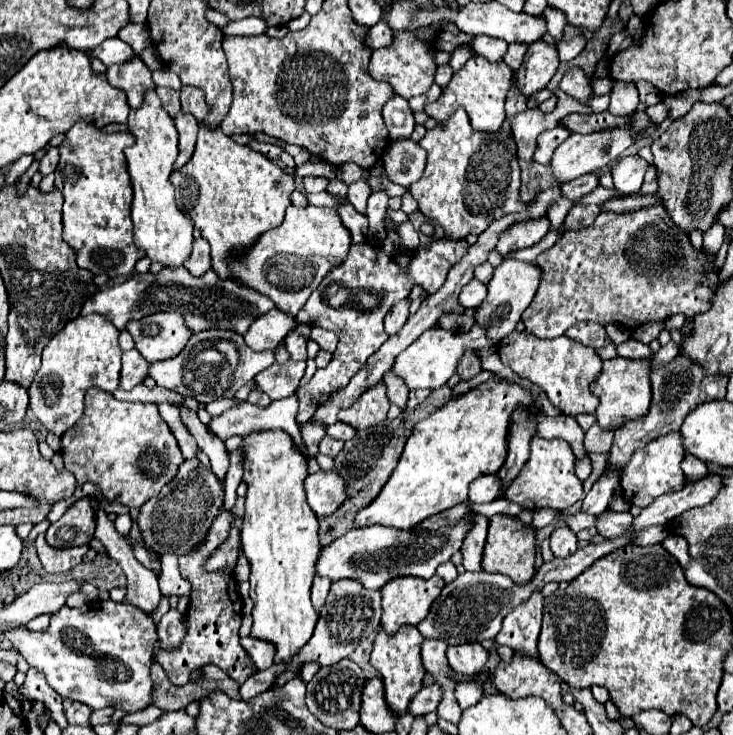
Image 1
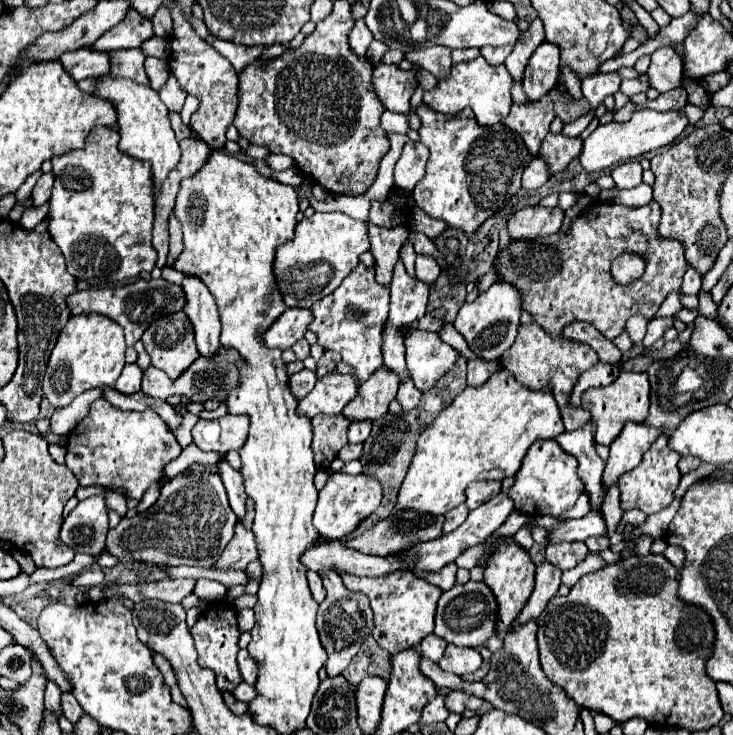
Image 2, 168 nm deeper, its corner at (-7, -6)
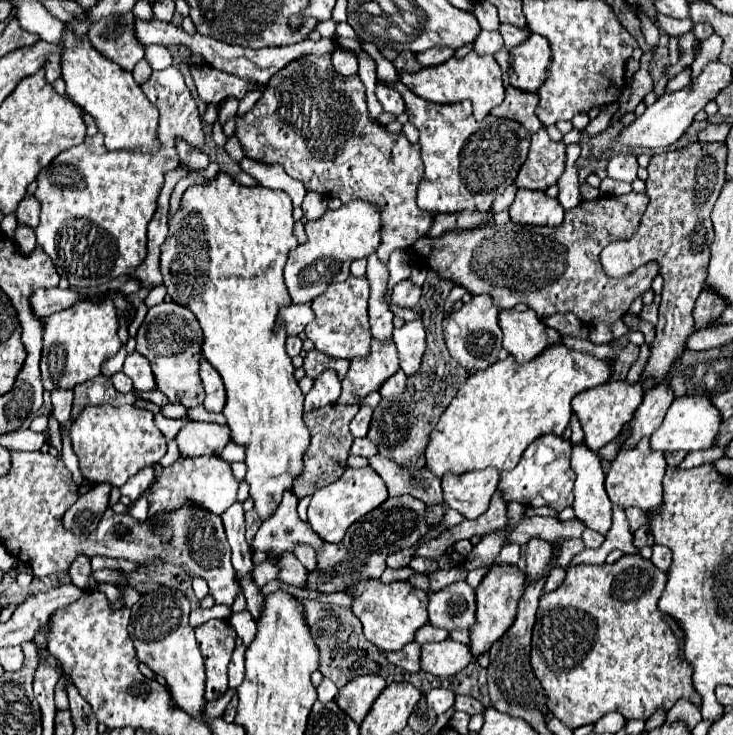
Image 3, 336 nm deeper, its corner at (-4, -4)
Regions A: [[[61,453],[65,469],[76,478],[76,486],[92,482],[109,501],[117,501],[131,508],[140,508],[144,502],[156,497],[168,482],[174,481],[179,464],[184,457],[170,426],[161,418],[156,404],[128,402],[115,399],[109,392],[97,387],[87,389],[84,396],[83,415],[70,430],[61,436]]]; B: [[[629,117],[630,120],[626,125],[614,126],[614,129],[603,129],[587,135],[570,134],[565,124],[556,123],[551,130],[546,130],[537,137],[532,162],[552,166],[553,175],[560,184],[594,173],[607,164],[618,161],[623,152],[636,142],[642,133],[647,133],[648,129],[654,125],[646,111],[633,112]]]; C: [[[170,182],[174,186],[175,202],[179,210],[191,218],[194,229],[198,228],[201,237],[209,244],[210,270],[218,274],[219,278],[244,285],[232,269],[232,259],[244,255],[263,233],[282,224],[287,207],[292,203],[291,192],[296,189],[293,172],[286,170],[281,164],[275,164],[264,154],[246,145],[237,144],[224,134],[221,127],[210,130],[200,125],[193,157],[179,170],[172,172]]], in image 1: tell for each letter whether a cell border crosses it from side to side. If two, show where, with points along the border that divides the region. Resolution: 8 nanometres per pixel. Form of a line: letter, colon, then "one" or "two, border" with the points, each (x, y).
A: one
B: two, border (570, 134), (551, 154), (550, 164)
C: one

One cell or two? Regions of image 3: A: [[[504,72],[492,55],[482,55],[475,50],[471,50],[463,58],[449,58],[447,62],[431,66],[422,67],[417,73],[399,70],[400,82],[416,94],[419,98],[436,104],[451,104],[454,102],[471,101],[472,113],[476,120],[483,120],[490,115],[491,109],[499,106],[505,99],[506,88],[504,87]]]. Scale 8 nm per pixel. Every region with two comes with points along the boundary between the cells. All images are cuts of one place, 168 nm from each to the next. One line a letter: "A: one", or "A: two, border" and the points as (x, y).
A: one

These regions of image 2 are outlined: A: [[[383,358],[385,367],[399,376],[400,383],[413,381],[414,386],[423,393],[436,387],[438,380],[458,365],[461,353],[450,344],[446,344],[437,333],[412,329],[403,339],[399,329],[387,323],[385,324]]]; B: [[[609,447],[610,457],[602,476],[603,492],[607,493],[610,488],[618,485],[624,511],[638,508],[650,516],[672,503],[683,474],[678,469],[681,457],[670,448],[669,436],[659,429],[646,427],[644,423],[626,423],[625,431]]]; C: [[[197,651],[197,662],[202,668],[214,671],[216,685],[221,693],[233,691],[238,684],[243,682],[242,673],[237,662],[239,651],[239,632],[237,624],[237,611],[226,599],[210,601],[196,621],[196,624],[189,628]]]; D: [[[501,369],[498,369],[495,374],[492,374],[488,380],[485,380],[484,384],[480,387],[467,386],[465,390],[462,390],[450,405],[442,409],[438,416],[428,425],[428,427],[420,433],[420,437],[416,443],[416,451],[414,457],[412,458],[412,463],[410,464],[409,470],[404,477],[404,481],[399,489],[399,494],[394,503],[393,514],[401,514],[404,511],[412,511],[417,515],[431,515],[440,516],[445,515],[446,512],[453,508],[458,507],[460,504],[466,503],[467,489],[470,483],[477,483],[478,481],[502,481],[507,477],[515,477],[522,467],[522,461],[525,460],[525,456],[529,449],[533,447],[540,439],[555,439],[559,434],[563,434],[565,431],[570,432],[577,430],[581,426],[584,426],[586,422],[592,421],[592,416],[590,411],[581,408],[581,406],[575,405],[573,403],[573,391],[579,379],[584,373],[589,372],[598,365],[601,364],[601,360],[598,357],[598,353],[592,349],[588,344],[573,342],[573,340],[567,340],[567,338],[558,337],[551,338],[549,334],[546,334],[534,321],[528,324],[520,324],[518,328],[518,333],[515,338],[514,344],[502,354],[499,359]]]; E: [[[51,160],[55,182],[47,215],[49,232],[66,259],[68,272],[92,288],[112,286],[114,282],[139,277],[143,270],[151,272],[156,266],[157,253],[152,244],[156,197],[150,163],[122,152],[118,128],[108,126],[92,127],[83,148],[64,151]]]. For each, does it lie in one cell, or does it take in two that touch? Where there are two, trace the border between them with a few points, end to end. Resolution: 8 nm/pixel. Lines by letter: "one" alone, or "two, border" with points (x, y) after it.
A: two, border (403, 339), (404, 361), (411, 380)
B: two, border (662, 432), (642, 454), (638, 465), (629, 469), (620, 478), (618, 484)
C: one
D: two, border (501, 368), (505, 368), (525, 387), (534, 390), (546, 388), (558, 406), (565, 430)
E: one

